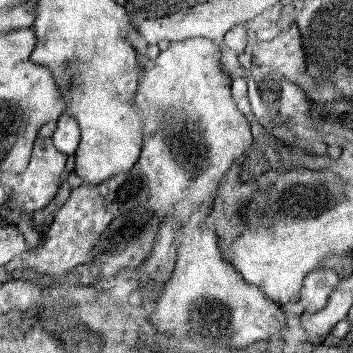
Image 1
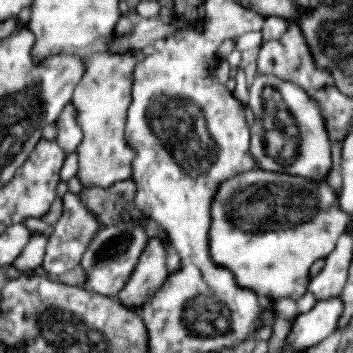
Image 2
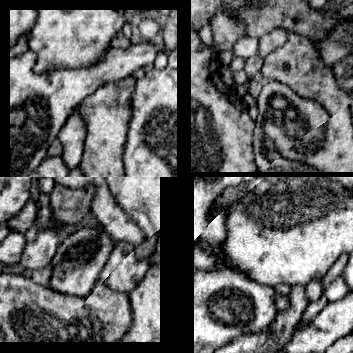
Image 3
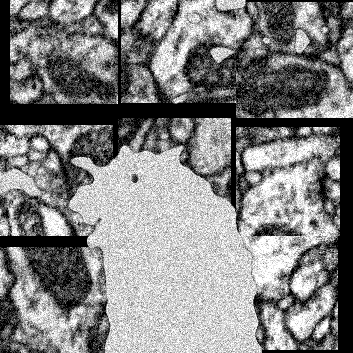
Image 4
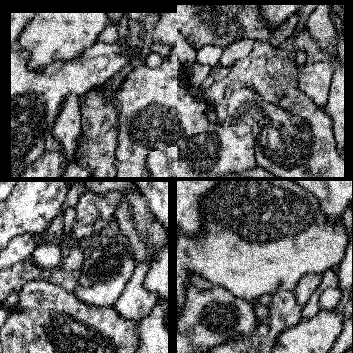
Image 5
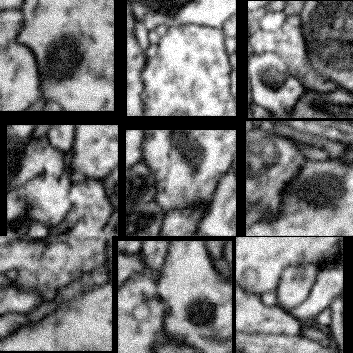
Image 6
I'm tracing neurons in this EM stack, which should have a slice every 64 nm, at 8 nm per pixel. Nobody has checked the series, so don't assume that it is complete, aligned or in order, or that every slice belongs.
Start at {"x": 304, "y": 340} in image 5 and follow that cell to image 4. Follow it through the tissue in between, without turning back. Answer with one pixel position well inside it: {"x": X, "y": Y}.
{"x": 301, "y": 318}

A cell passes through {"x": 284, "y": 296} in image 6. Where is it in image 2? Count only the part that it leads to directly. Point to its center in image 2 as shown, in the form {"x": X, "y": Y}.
{"x": 328, "y": 284}

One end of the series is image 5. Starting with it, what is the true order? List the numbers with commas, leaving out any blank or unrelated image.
5, 3, 2, 4, 1, 6

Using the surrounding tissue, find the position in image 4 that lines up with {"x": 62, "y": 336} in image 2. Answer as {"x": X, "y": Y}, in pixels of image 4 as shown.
{"x": 71, "y": 87}

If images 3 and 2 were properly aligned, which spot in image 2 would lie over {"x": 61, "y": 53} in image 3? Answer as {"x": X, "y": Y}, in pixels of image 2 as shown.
{"x": 59, "y": 35}

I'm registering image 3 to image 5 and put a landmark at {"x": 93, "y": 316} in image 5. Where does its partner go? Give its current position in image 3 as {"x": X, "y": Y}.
{"x": 62, "y": 310}

